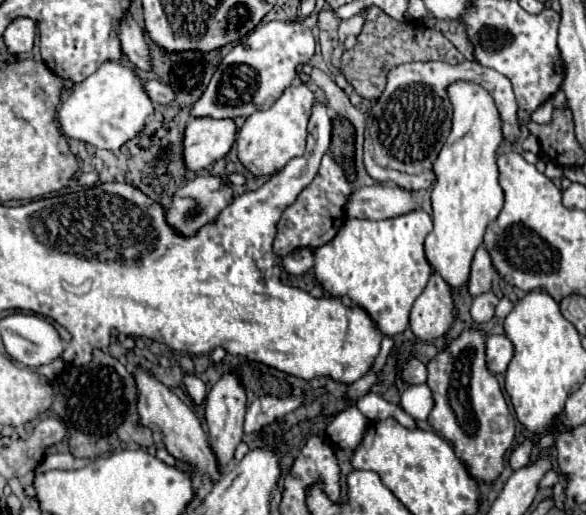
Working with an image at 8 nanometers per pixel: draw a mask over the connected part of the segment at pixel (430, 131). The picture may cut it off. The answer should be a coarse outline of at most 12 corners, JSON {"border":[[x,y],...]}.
{"border":[[408,62],[368,116],[364,166],[414,192],[452,126],[446,88],[478,82],[520,134],[512,84],[476,62]]}

